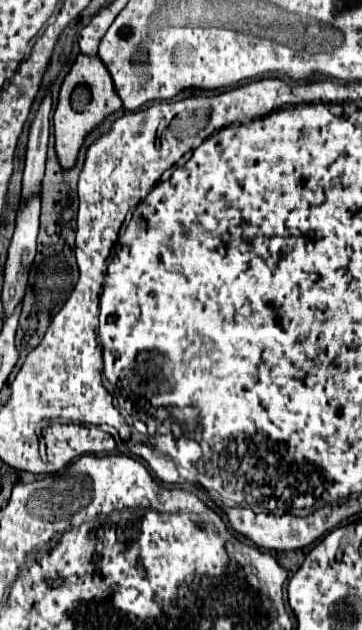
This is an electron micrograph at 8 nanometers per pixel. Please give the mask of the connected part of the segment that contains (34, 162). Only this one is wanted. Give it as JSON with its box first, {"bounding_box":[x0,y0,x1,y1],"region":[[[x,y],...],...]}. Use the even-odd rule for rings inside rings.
{"bounding_box":[23,95,51,201],"region":[[[45,95],[29,127],[27,161],[25,161],[25,173],[23,173],[23,201],[35,195],[41,187],[41,179],[45,171],[47,139],[49,139],[49,113],[51,113],[51,95]]]}

